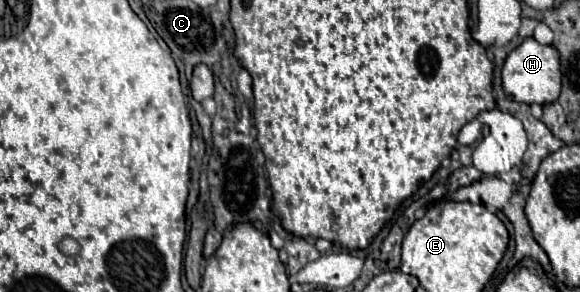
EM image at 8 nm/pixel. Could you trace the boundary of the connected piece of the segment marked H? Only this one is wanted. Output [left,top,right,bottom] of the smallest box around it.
[502,38,560,104]

